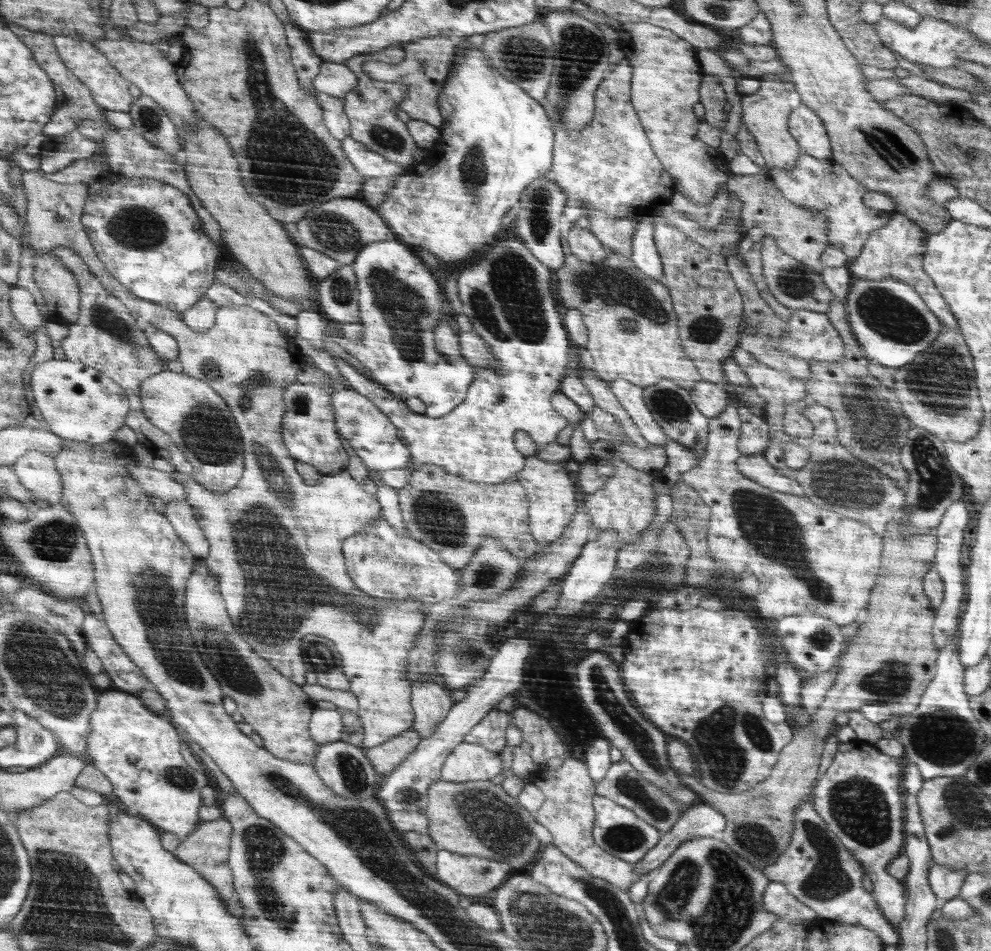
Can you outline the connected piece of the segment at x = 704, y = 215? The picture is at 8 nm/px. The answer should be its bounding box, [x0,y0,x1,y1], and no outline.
[669,186,731,230]

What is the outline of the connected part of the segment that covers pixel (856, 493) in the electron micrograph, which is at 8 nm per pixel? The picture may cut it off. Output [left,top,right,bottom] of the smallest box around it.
[763,404,906,535]

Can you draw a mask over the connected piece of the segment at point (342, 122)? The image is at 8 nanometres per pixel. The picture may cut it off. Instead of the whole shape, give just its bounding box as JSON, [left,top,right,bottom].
[317,92,352,140]

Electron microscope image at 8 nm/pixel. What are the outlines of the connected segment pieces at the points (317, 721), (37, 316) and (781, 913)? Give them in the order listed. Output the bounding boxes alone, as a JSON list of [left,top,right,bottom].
[[310,709,344,744],[12,285,48,330],[763,882,816,921]]

